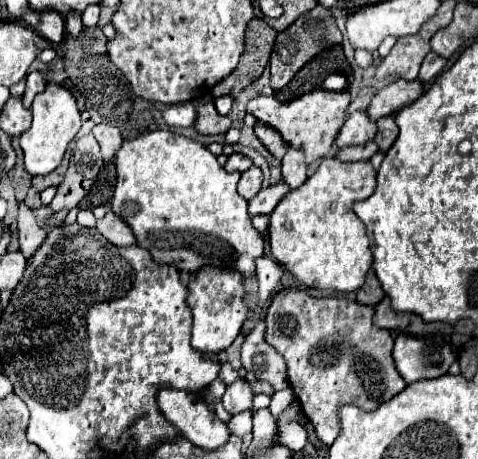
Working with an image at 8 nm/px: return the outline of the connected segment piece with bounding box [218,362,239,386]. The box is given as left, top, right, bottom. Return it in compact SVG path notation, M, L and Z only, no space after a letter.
M226 362L222 365L220 370L220 374L218 377L222 379L226 386L235 382L237 378L239 378L238 372L231 366L229 362Z

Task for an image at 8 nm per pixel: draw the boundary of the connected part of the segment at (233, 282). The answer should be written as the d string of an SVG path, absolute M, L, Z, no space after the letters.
M204 266L204 270L198 270L188 280L188 296L186 302L192 310L192 346L200 352L222 352L226 350L236 336L240 334L244 322L248 320L250 308L244 302L246 286L244 276L238 270L226 270L226 268L214 268Z

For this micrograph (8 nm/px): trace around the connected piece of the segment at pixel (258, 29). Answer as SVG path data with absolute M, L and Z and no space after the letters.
M254 18L246 30L246 50L240 58L240 64L228 78L224 78L222 82L218 82L212 88L214 98L224 96L224 94L236 98L246 86L250 86L254 80L258 80L260 66L264 72L268 58L272 54L274 40L276 40L276 30L270 28L264 20Z

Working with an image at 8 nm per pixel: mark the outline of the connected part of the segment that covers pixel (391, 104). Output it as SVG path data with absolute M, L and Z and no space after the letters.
M396 80L396 82L388 84L386 88L382 88L374 96L372 104L368 106L368 114L372 120L378 120L382 116L398 112L400 108L418 100L422 92L424 92L424 82L420 82L420 80L410 80L410 82L408 80Z

